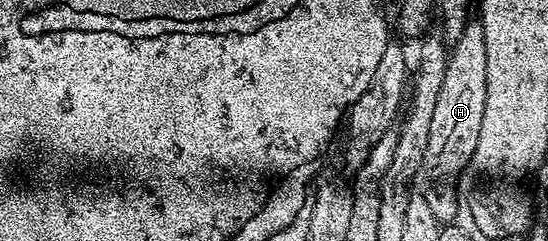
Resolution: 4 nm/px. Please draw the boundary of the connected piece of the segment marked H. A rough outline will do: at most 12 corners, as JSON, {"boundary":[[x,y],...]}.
{"boundary":[[480,20],[452,43],[416,193],[454,221],[487,104]]}

